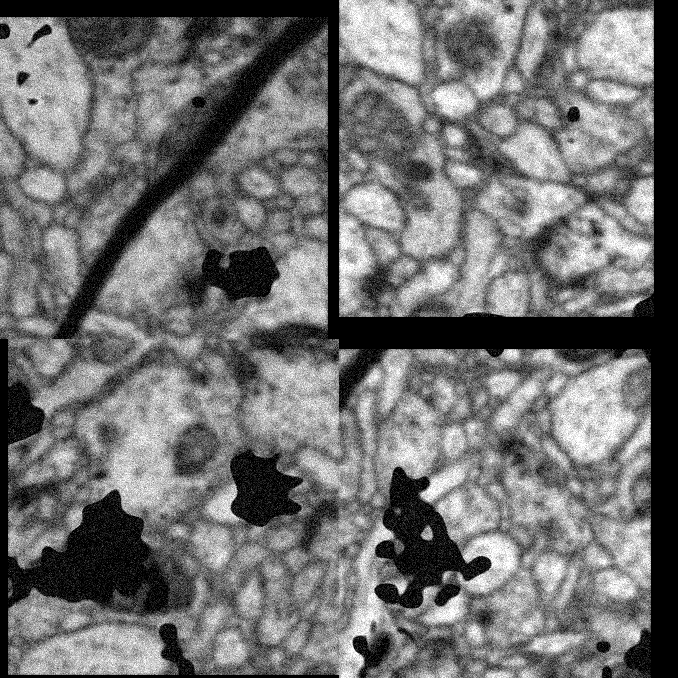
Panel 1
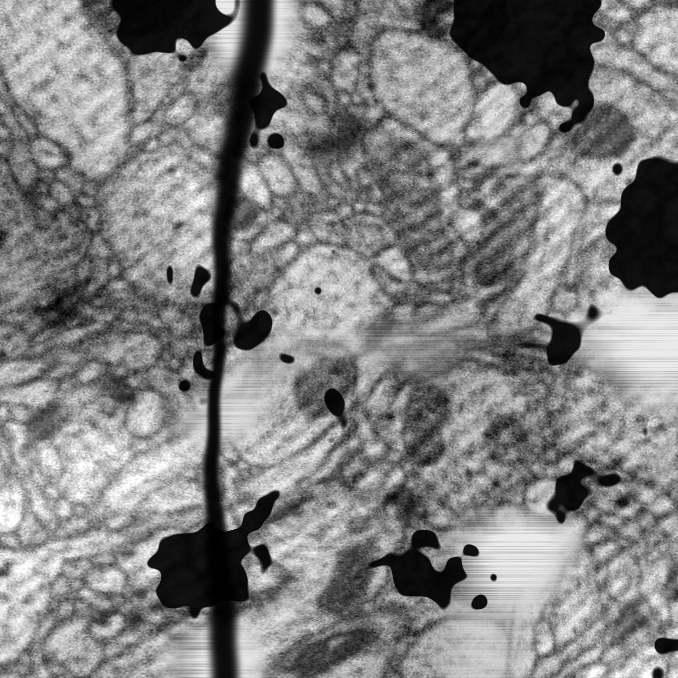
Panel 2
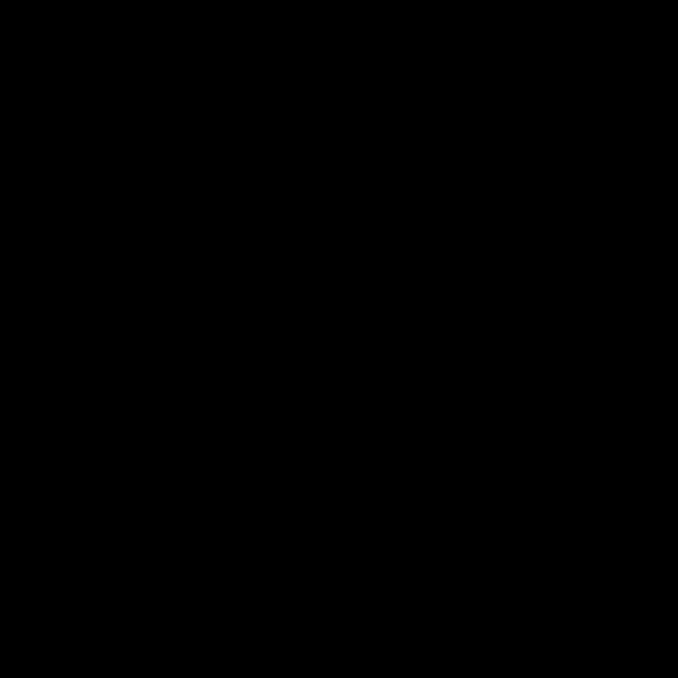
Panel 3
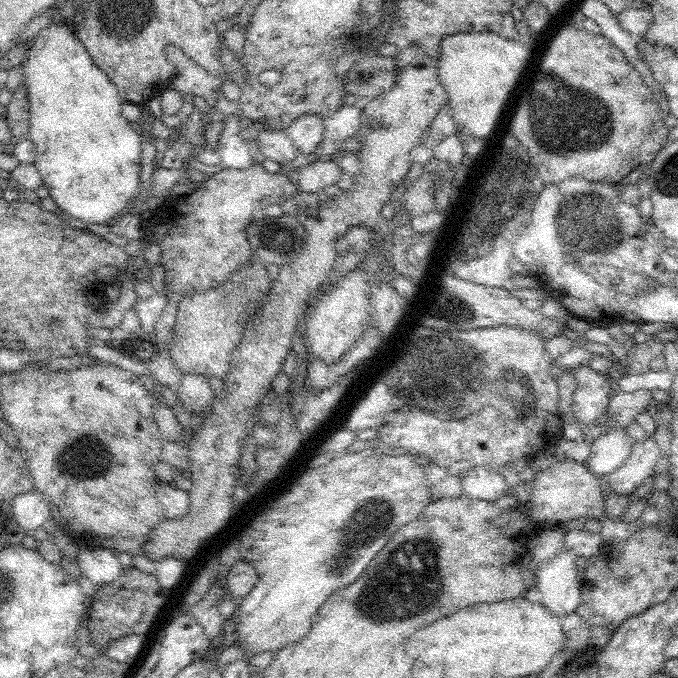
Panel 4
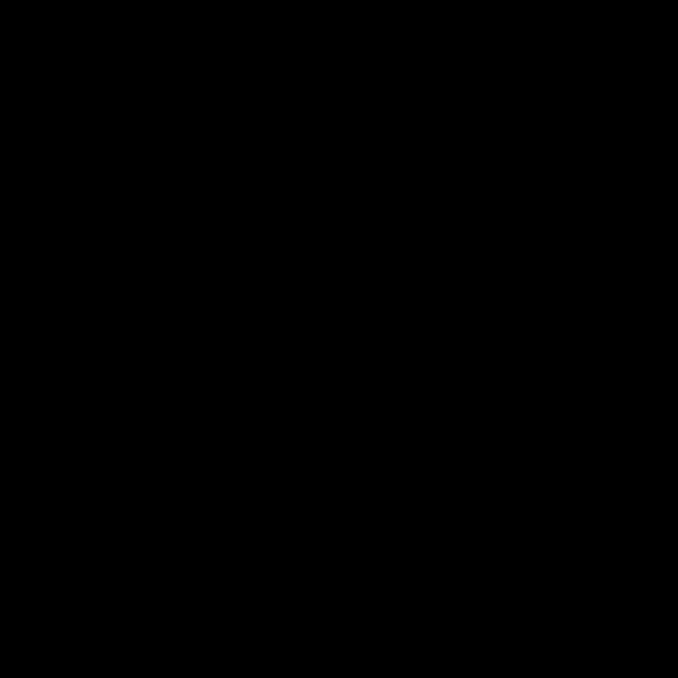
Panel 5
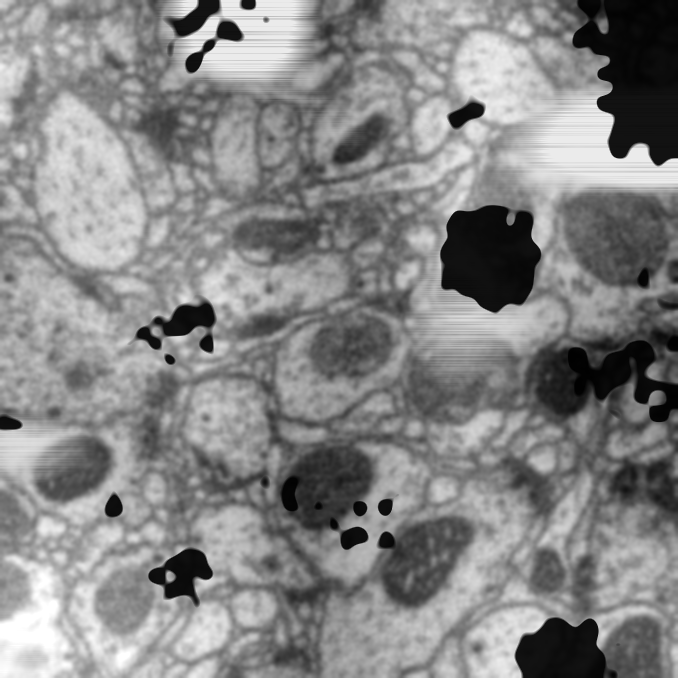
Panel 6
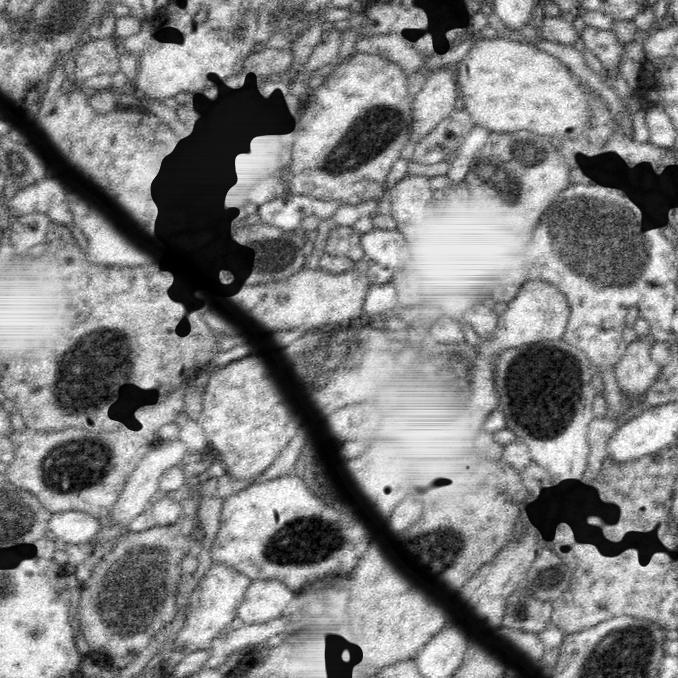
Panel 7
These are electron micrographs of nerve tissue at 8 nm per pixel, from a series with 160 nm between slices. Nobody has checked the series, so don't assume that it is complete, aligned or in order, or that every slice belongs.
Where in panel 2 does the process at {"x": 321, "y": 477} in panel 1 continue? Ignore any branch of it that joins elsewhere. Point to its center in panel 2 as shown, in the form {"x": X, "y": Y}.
{"x": 653, "y": 499}

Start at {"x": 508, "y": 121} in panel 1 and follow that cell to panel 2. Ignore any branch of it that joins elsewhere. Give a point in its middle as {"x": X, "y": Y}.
{"x": 500, "y": 153}

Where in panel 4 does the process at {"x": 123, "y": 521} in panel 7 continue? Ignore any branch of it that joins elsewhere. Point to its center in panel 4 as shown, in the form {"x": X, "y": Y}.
{"x": 100, "y": 564}

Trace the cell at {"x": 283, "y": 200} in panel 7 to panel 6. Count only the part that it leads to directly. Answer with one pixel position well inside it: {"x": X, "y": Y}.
{"x": 399, "y": 178}

